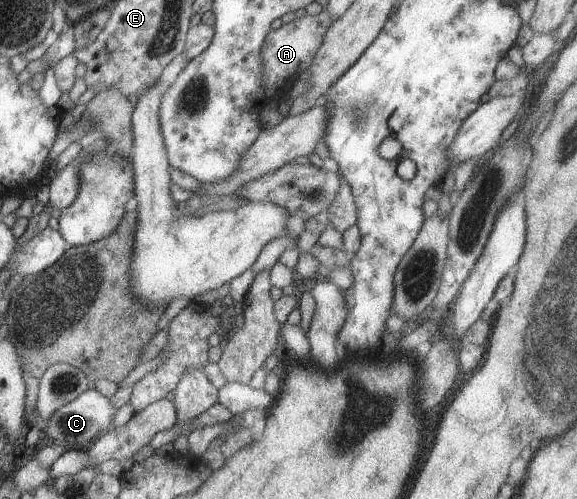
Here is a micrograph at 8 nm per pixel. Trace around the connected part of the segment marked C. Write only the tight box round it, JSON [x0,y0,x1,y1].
[46,389,118,446]

